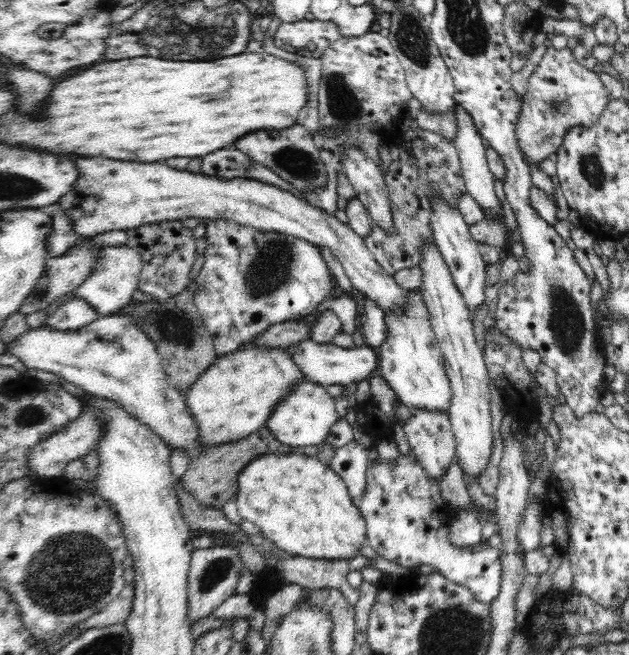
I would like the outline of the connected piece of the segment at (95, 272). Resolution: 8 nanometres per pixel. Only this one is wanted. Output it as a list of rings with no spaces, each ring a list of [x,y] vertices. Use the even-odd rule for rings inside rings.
[[[126,243],[122,245],[106,245],[95,252],[94,264],[90,274],[74,290],[74,294],[82,297],[91,307],[98,311],[99,316],[110,315],[132,299],[132,293],[139,283],[143,267],[142,257],[134,247]]]

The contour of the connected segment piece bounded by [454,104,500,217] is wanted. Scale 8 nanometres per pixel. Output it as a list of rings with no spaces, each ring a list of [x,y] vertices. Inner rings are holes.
[[[456,104],[454,113],[458,119],[458,134],[454,146],[460,156],[466,190],[482,205],[484,214],[491,217],[500,210],[500,202],[494,193],[494,176],[485,157],[486,148],[465,109]]]

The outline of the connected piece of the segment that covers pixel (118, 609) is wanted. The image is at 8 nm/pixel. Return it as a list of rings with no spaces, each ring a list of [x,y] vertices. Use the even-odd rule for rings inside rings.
[[[132,576],[128,578],[128,584],[124,590],[108,606],[104,606],[100,612],[86,618],[84,622],[80,622],[76,629],[105,628],[125,623],[133,603],[133,583],[130,584],[130,582],[132,582]]]

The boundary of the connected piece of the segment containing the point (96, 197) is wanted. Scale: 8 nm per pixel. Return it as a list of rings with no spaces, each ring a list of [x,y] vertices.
[[[74,158],[74,162],[78,162],[80,176],[78,176],[74,188],[60,198],[58,208],[70,219],[74,234],[83,239],[89,239],[92,236],[110,232],[110,230],[125,231],[129,228],[188,217],[207,220],[226,219],[253,228],[258,232],[285,234],[292,238],[301,238],[319,248],[328,248],[352,281],[355,295],[357,293],[368,295],[384,312],[399,307],[405,301],[406,290],[396,286],[391,275],[376,262],[374,255],[365,245],[364,238],[356,234],[348,223],[341,222],[332,213],[326,213],[326,211],[310,204],[306,199],[294,195],[291,191],[252,178],[222,178],[206,175],[200,171],[196,173],[190,170],[174,170],[164,164],[114,162],[114,160],[106,160],[106,158],[92,158],[92,160]]]

